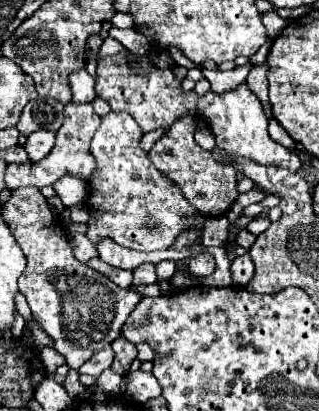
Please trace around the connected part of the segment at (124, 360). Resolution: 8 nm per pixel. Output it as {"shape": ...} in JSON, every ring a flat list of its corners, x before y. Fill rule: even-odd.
{"shape":[[119,336,117,340,113,340,113,350,115,350,115,360,111,364,111,370,125,376,131,368,131,362,137,358,137,350,135,344,131,344,129,340,125,340,123,336]]}

